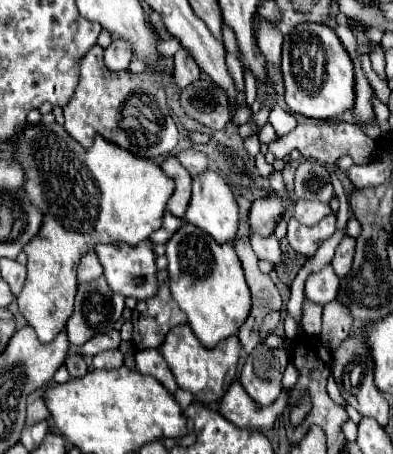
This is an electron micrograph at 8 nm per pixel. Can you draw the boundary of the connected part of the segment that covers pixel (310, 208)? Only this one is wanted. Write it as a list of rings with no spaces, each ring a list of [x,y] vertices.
[[[297,201],[293,217],[299,223],[311,227],[311,225],[319,223],[329,211],[331,211],[331,207],[327,203],[319,203],[319,201]]]

